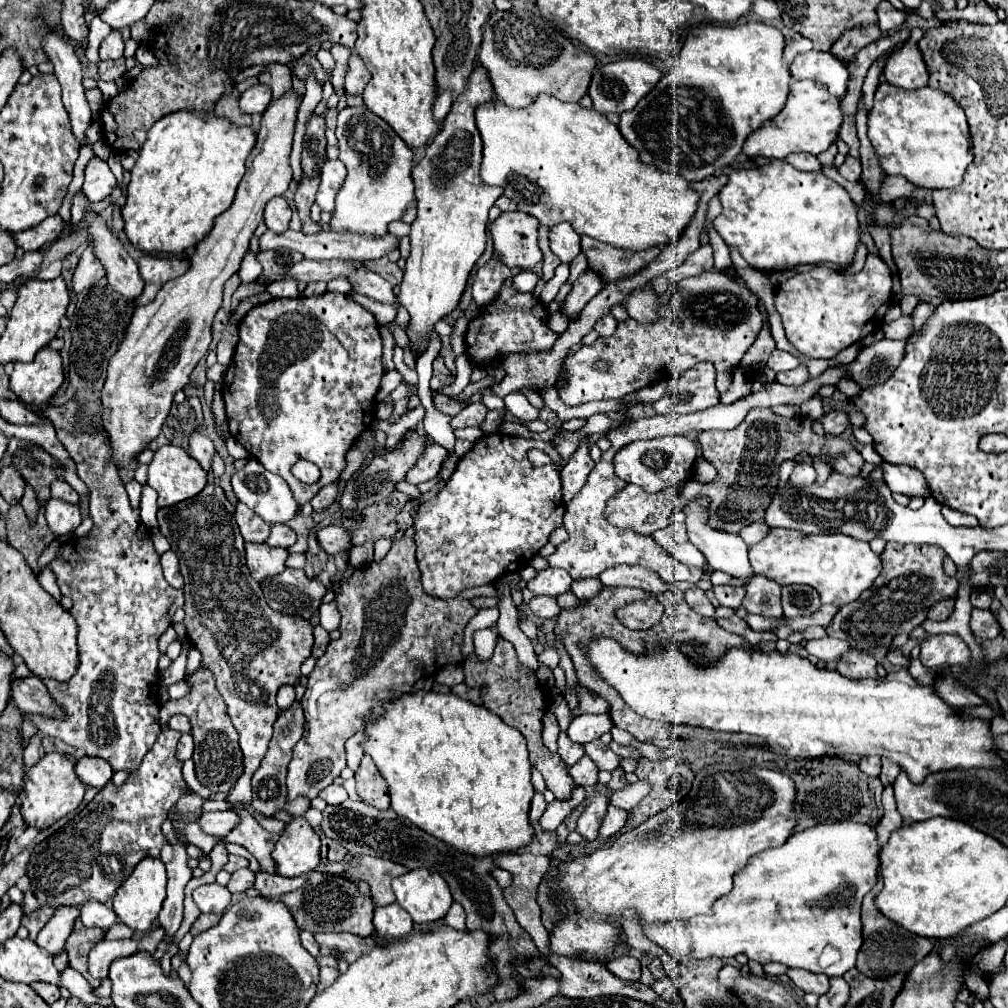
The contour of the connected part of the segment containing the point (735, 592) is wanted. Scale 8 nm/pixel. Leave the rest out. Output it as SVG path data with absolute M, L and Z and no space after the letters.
M717 585L713 587L715 591L715 597L719 599L719 603L723 607L731 607L731 609L737 609L745 597L745 589L743 587L729 587L729 585Z

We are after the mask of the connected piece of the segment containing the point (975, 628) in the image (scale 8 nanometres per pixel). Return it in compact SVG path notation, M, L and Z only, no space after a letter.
M973 609L973 613L971 613L971 631L979 639L993 639L1001 633L1001 627L999 627L999 623L993 617L991 611Z

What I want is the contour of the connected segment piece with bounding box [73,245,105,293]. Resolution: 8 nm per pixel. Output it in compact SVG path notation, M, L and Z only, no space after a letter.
M89 245L89 249L83 251L83 255L79 259L79 265L75 269L75 275L73 275L73 291L75 293L81 293L81 291L93 287L103 275L105 275L105 271L103 271L101 263L93 257L91 245Z

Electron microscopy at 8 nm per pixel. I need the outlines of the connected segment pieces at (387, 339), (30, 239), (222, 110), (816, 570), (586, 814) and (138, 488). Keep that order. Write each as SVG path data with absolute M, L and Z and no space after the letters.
M381 325L381 337L383 337L383 367L385 367L385 371L393 371L395 369L395 363L393 363L395 339L387 331L387 325Z
M57 213L57 215L51 215L49 219L43 219L43 223L35 227L19 231L15 241L17 241L17 247L25 251L37 251L45 243L53 241L61 231L63 231L63 217Z
M225 95L223 99L219 99L219 103L215 105L215 115L217 117L227 117L231 123L235 123L239 127L253 127L251 115L243 115L239 111L235 95Z
M769 529L769 535L761 543L749 547L749 561L755 575L767 575L779 585L811 585L819 591L821 603L835 607L859 599L883 569L881 557L873 553L865 541L857 541L843 533L803 535L791 529Z
M597 795L591 799L591 803L585 807L585 811L579 815L577 821L577 833L585 837L585 843L591 843L597 839L597 831L601 827L601 821L607 811L607 799L603 795Z
M135 479L125 485L129 500L134 508L140 508L140 499L143 486Z

